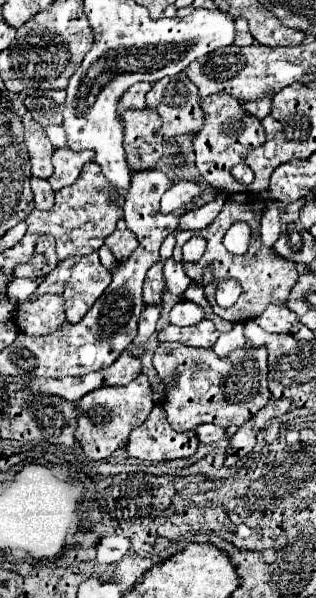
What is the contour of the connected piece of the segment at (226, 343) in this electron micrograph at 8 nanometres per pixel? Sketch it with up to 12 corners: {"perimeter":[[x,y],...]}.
{"perimeter":[[234,323],[212,349],[218,357],[246,343],[244,323]]}

